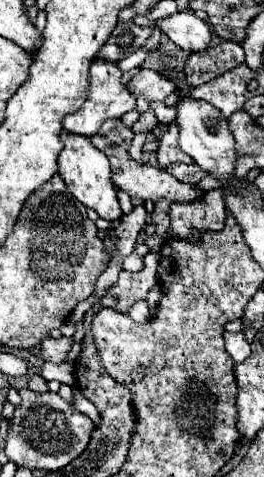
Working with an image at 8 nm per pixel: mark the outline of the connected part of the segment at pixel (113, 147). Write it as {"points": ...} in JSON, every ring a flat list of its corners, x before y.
{"points":[[106,119,102,123,102,127,98,129,96,135,92,135,92,143,108,157,110,161,110,169,112,169,112,181,126,191,128,195,134,197,142,197,142,199,150,199,150,201,158,201,158,199,170,199,172,203,192,203,192,201,202,201,206,191,202,191,198,185,186,185,178,179,174,179,174,175,170,175,164,169,158,167,150,167,144,163,136,163,130,153,130,141,134,137,134,131,130,127,126,127,120,119]]}

